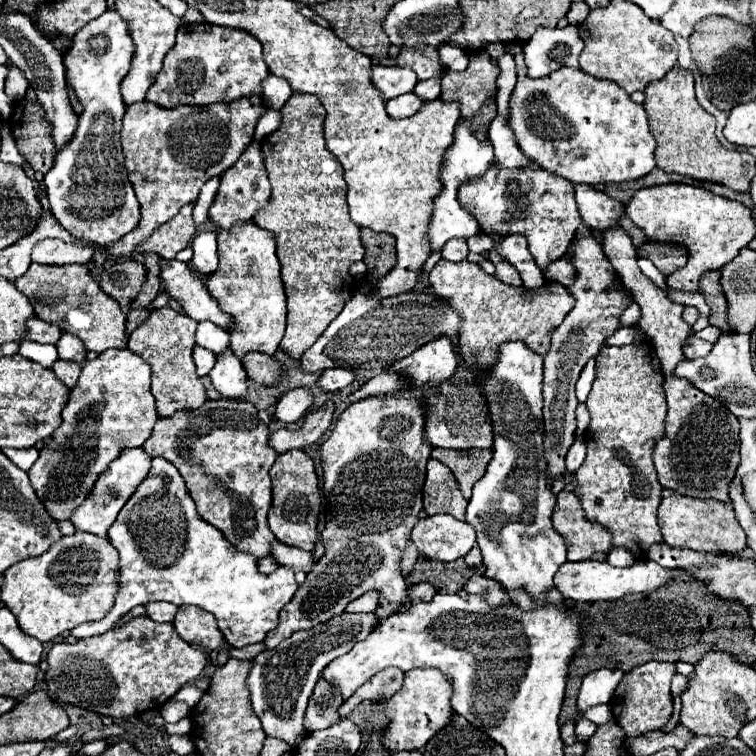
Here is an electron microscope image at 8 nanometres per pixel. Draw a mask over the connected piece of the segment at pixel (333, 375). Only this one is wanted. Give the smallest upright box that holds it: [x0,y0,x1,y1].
[319,369,355,391]

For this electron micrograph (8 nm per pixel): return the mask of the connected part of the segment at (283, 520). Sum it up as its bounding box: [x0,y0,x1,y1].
[267,449,321,551]

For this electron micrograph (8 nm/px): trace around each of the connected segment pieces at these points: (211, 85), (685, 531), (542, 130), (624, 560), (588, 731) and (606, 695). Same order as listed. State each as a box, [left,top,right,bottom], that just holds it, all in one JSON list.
[[147,23,269,109],[657,489,747,553],[509,67,655,183],[607,549,633,567],[575,717,597,741],[577,669,623,711]]

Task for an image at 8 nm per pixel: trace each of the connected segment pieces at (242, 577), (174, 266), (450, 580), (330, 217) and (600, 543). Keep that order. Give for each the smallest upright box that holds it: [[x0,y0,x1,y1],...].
[[70,457,297,647],[161,259,235,333],[407,559,485,595],[253,93,363,359],[553,491,611,561]]

